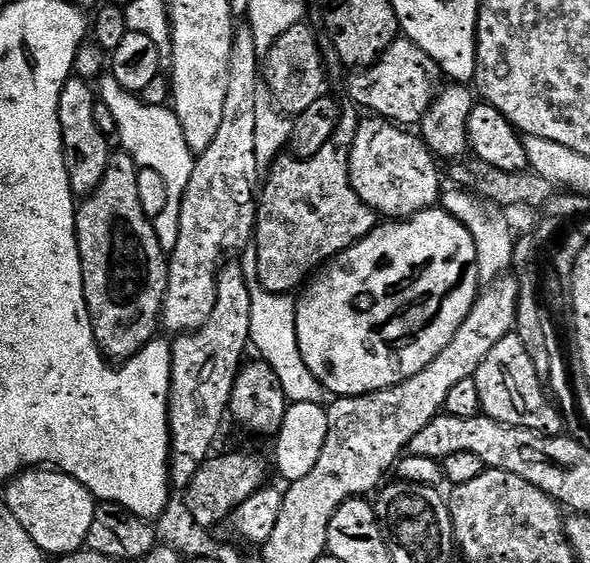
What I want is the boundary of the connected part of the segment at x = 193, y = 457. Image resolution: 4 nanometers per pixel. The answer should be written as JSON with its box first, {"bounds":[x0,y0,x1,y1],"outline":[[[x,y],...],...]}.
{"bounds":[167,262,253,489],"outline":[[[224,262],[219,268],[217,281],[217,301],[213,305],[213,313],[209,313],[209,321],[201,325],[194,333],[179,333],[171,343],[171,392],[167,402],[167,420],[171,426],[171,486],[175,489],[186,489],[191,484],[197,469],[206,459],[212,458],[216,450],[215,442],[219,439],[219,430],[223,427],[223,419],[228,418],[229,397],[233,393],[233,381],[240,367],[245,362],[243,354],[249,351],[251,326],[249,316],[253,310],[253,301],[249,293],[249,285],[245,281],[242,262]]]}

